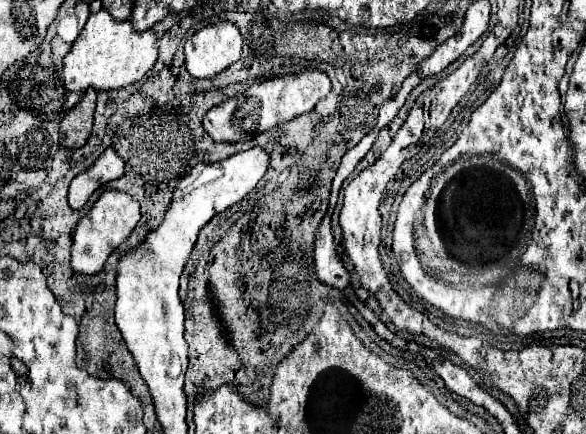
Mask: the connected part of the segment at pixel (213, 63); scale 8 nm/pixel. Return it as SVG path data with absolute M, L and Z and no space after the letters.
M214 22L184 44L186 70L194 78L212 78L240 60L242 36L234 22Z

